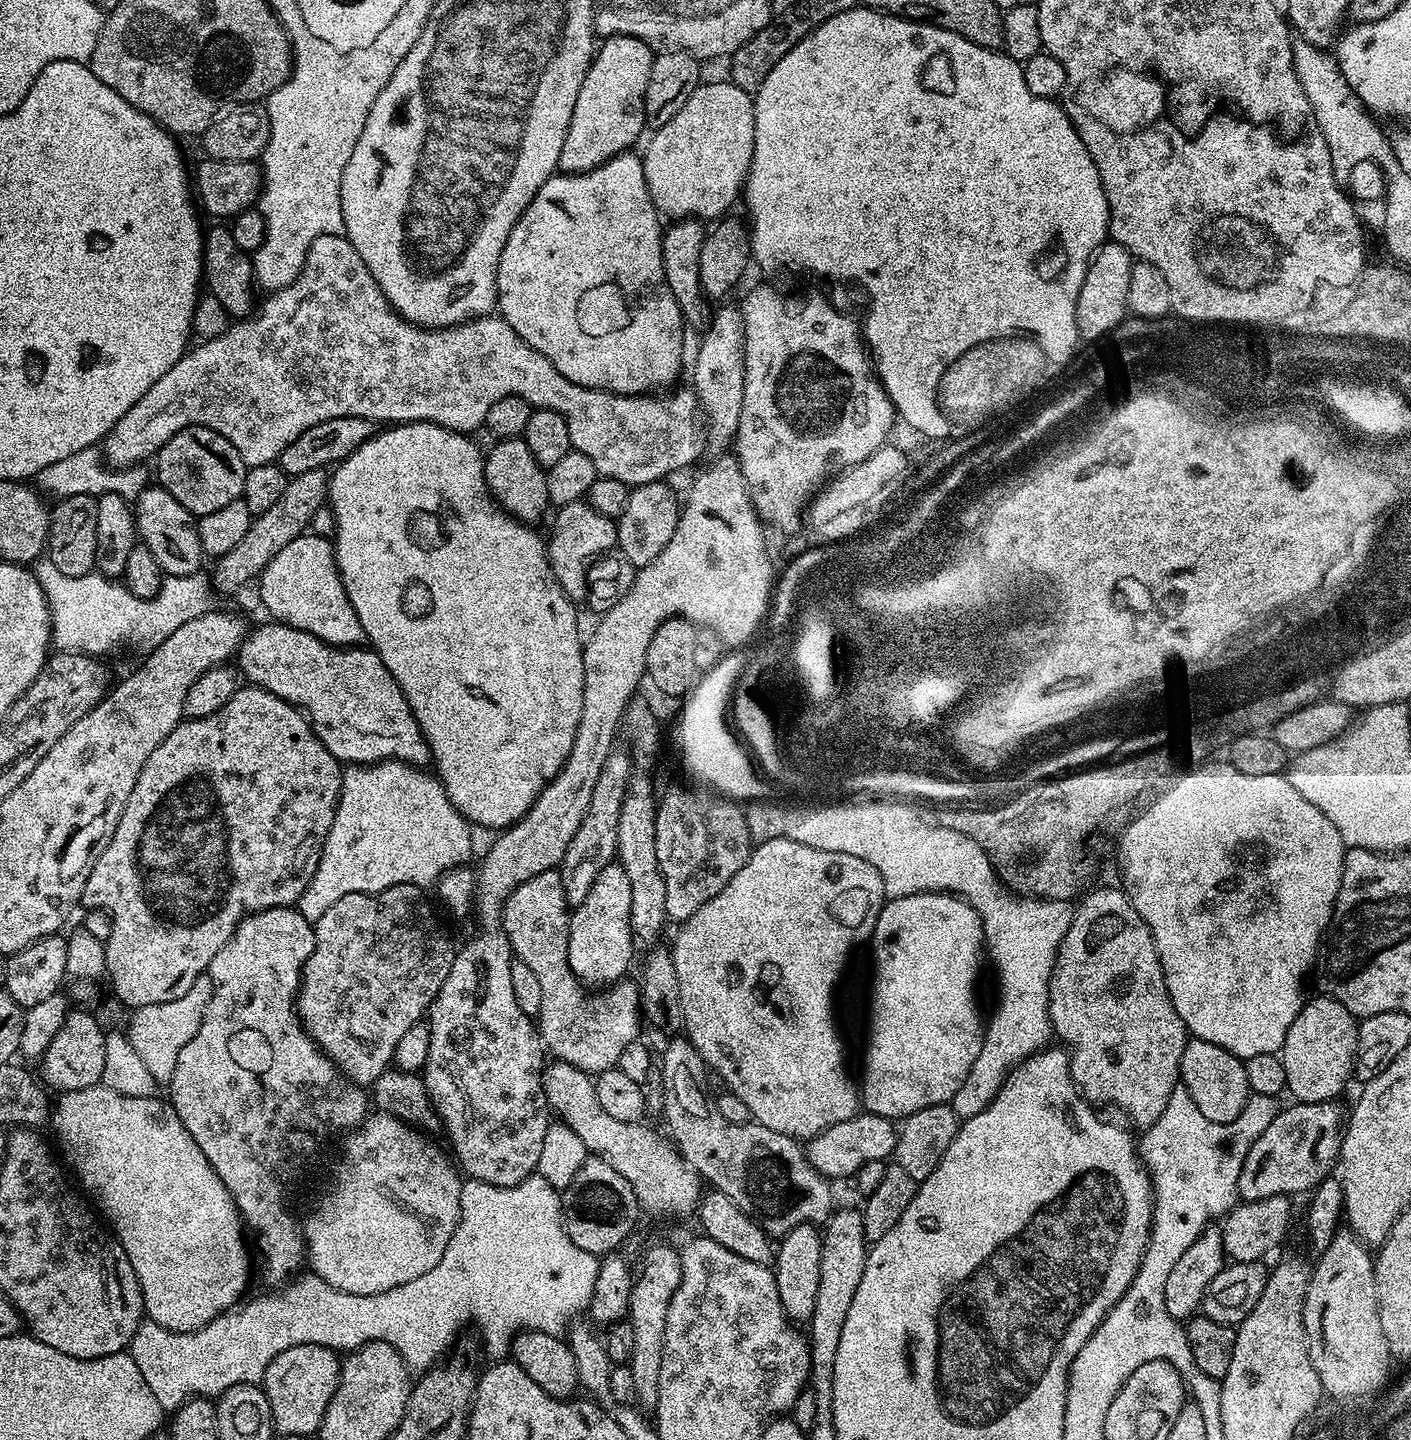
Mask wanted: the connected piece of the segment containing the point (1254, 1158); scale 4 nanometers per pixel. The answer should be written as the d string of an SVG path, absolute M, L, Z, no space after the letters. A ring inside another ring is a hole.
M1335 1101L1296 1102L1269 1119L1266 1130L1251 1146L1238 1178L1237 1195L1243 1203L1280 1195L1295 1196L1300 1192L1306 1194L1331 1175L1343 1140L1344 1112L1338 1105Z

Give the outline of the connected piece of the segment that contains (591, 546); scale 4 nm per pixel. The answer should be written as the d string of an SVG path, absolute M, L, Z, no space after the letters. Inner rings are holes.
M584 500L556 508L554 514L556 517L552 520L552 533L547 533L546 536L546 551L550 566L554 570L554 578L558 578L558 586L562 586L562 590L572 601L587 601L588 565L597 556L617 547L617 521L606 518L606 514L598 514L598 510L594 510L594 506Z

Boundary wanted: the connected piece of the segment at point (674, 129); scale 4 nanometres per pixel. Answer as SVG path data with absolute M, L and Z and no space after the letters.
M730 80L705 81L695 88L686 105L665 126L653 131L653 137L640 157L648 193L661 215L672 216L668 218L674 220L694 217L716 220L733 204L734 198L741 195L753 158L754 104L753 95L734 86Z

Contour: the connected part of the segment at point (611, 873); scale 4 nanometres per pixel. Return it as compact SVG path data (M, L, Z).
M618 862L607 864L598 874L586 902L575 905L568 921L568 961L585 986L611 986L623 979L632 960L634 937L630 926L630 878Z

